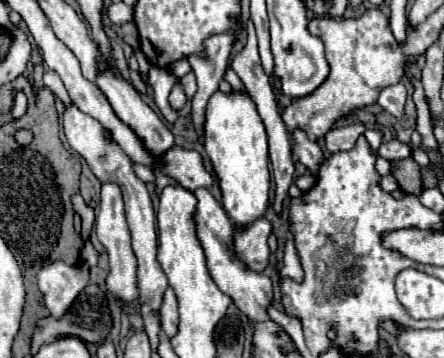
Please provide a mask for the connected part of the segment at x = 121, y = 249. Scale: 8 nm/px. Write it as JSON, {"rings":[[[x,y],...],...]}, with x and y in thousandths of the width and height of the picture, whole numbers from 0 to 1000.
{"rings":[[[227,511],[227,561],[218,578],[218,606],[214,606],[214,651],[245,712],[250,757],[241,774],[241,807],[259,818],[273,841],[304,841],[309,835],[309,774],[304,774],[309,723],[300,718],[300,696],[295,696],[295,656],[282,617],[273,528],[259,511]]]}

